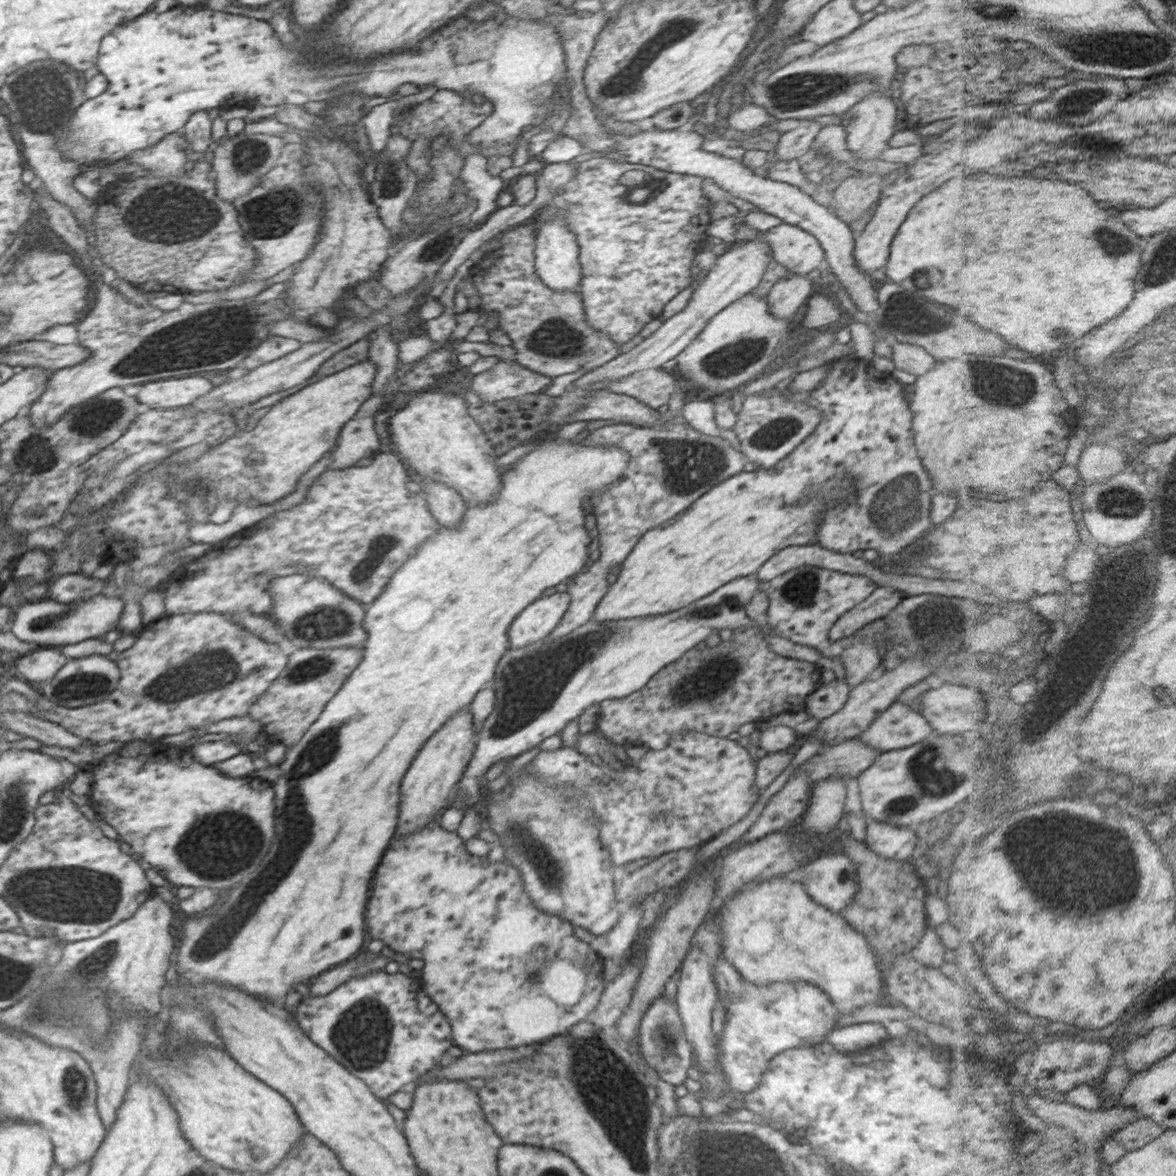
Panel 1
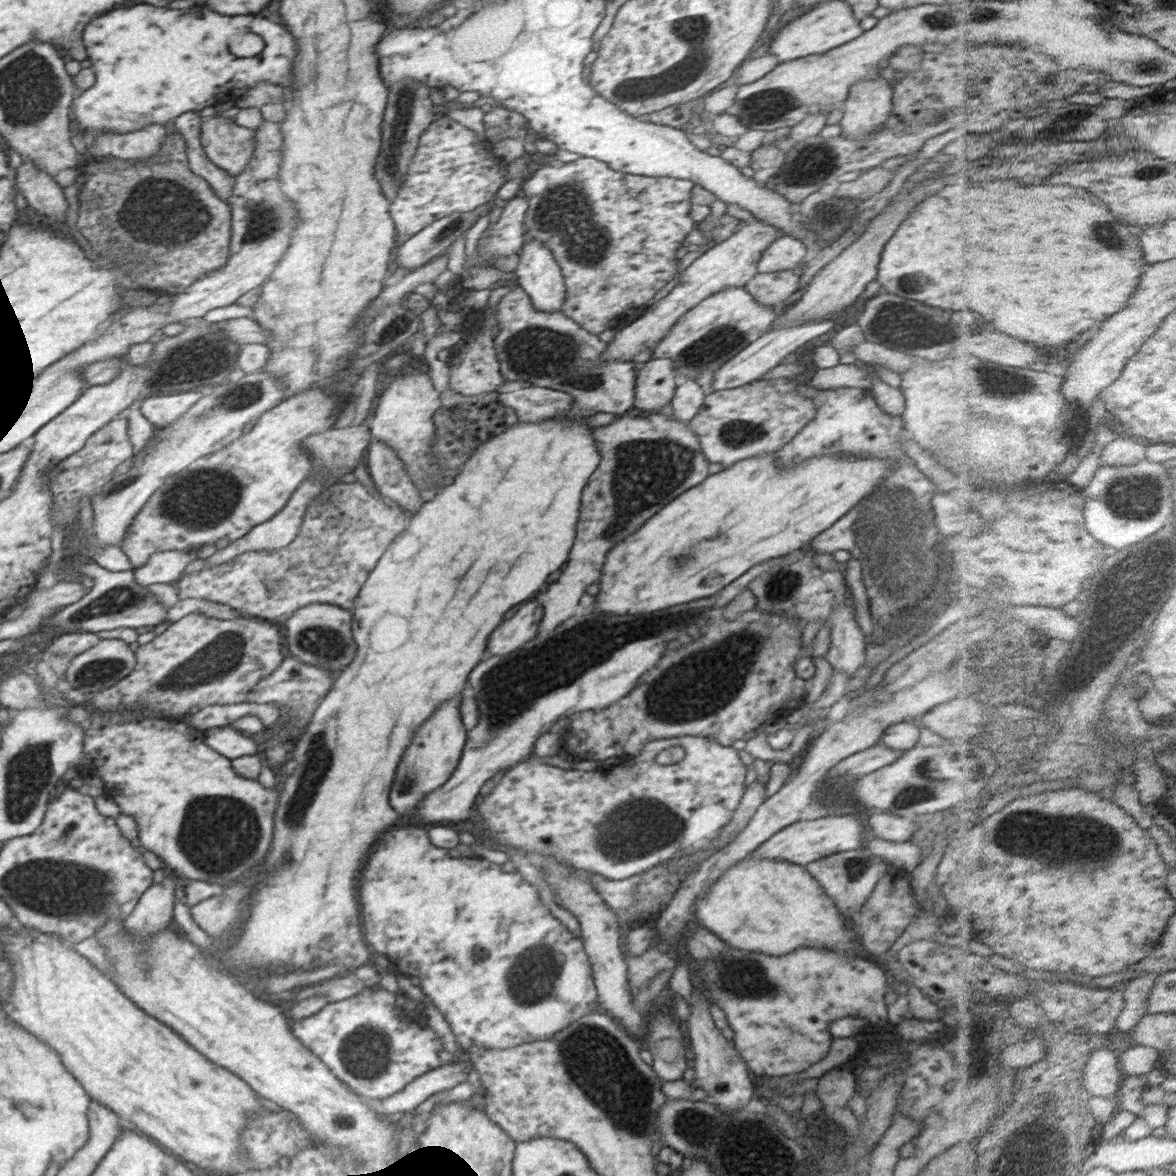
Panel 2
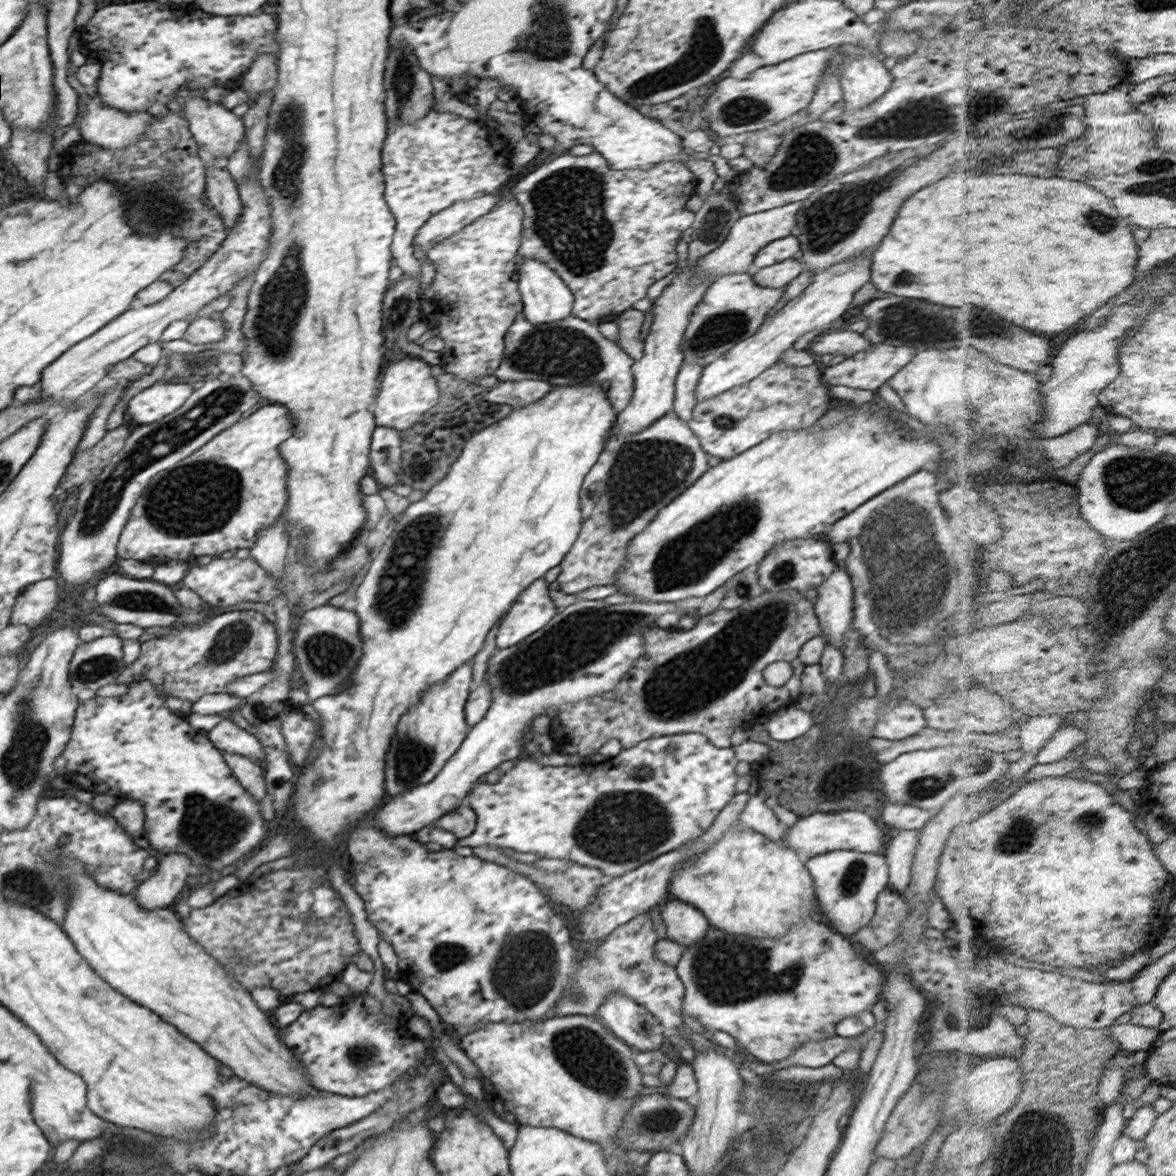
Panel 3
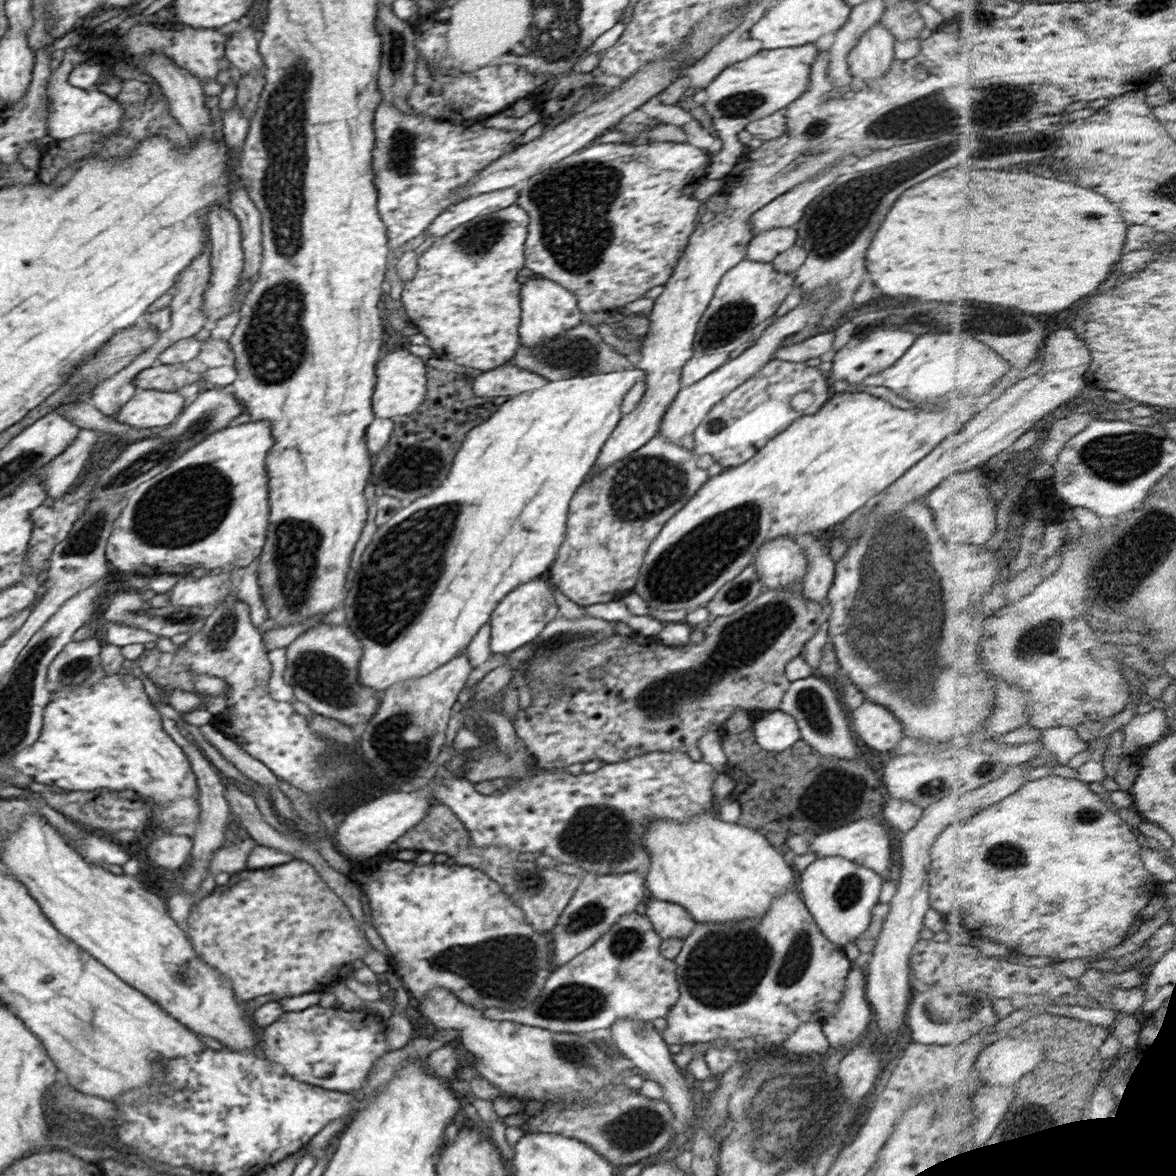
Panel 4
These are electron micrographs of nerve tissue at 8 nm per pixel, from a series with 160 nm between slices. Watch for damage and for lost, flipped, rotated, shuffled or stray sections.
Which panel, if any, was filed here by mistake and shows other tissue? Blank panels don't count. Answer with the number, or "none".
none

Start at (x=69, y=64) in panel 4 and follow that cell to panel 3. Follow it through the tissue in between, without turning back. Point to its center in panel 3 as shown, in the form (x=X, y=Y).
(x=110, y=129)

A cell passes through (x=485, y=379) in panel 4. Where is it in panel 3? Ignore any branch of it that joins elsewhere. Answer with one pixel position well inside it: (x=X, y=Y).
(x=518, y=394)

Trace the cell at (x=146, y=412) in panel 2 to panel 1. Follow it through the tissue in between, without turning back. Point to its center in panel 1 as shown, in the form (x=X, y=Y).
(x=179, y=393)

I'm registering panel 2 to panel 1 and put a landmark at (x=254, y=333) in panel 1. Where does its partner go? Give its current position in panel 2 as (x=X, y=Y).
(x=251, y=345)

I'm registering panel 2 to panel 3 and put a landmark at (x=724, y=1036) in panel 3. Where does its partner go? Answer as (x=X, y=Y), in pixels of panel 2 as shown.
(x=724, y=1036)

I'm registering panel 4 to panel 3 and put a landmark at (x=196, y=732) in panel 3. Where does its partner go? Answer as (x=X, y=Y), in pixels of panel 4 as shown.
(x=178, y=736)

